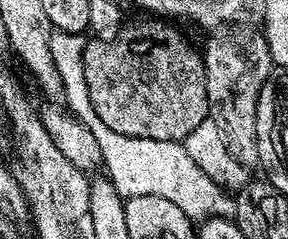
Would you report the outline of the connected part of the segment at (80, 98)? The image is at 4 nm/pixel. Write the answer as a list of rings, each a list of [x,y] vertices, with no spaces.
[[[55,31],[51,37],[53,65],[61,73],[63,96],[71,115],[85,115],[85,122],[93,137],[97,138],[98,149],[102,155],[102,166],[111,184],[124,199],[141,195],[157,195],[173,202],[192,221],[201,223],[205,219],[230,219],[236,213],[235,198],[228,193],[190,157],[182,142],[153,141],[152,138],[128,138],[116,133],[109,125],[97,117],[91,110],[89,85],[85,85],[85,65],[83,54],[89,42],[86,34],[74,35],[64,31]]]

